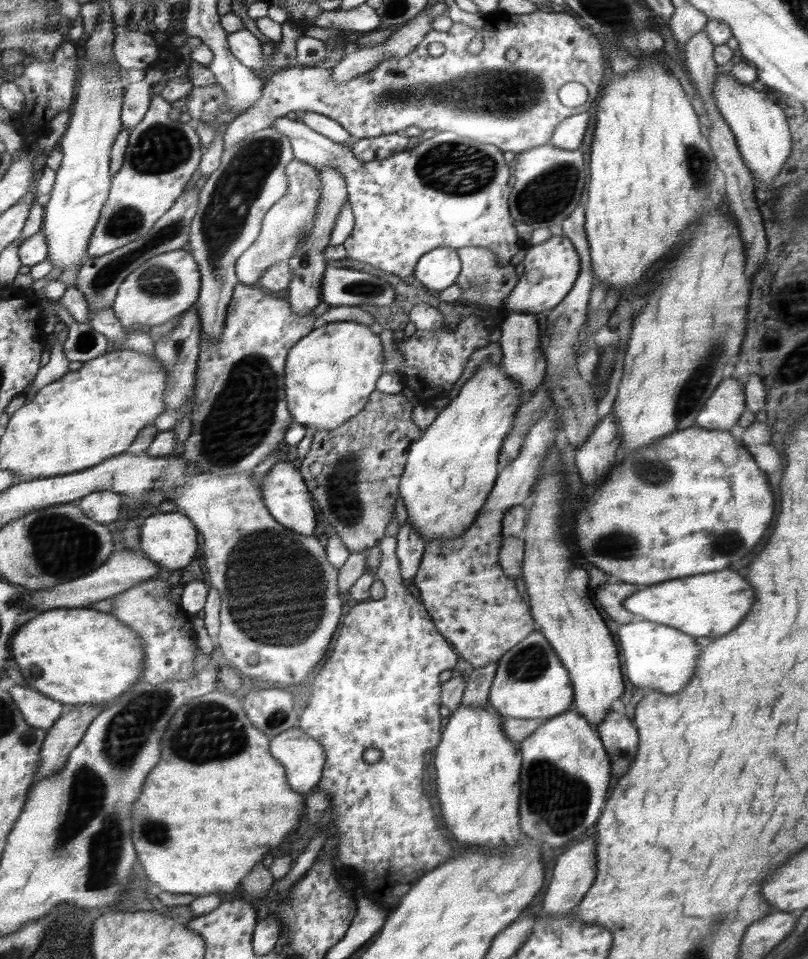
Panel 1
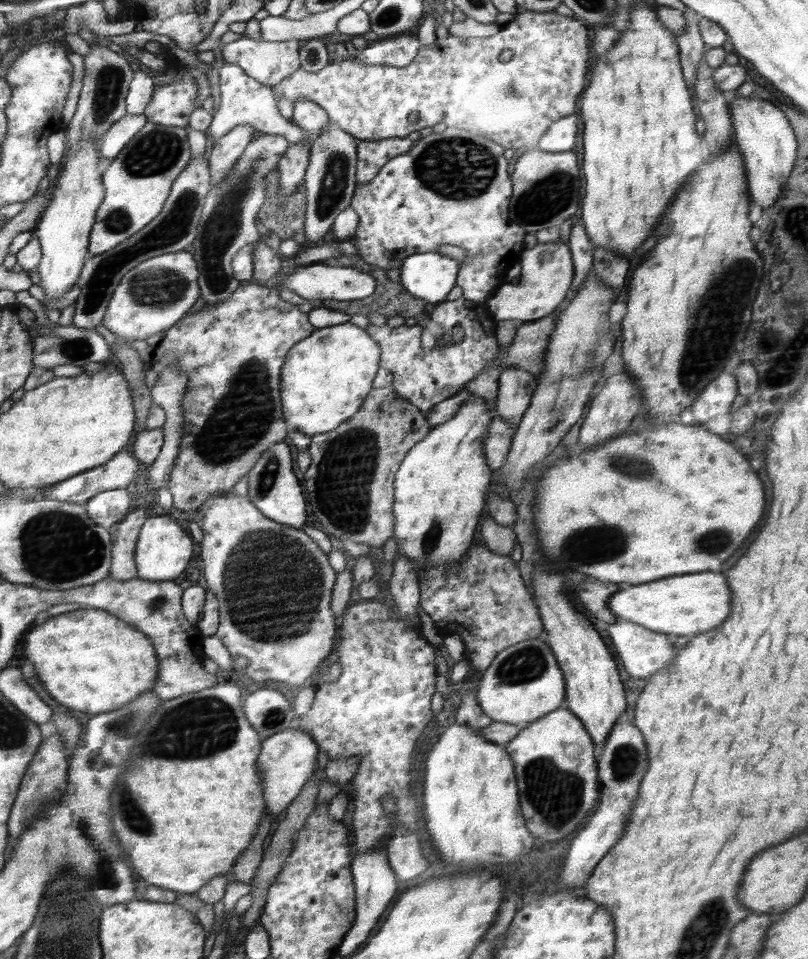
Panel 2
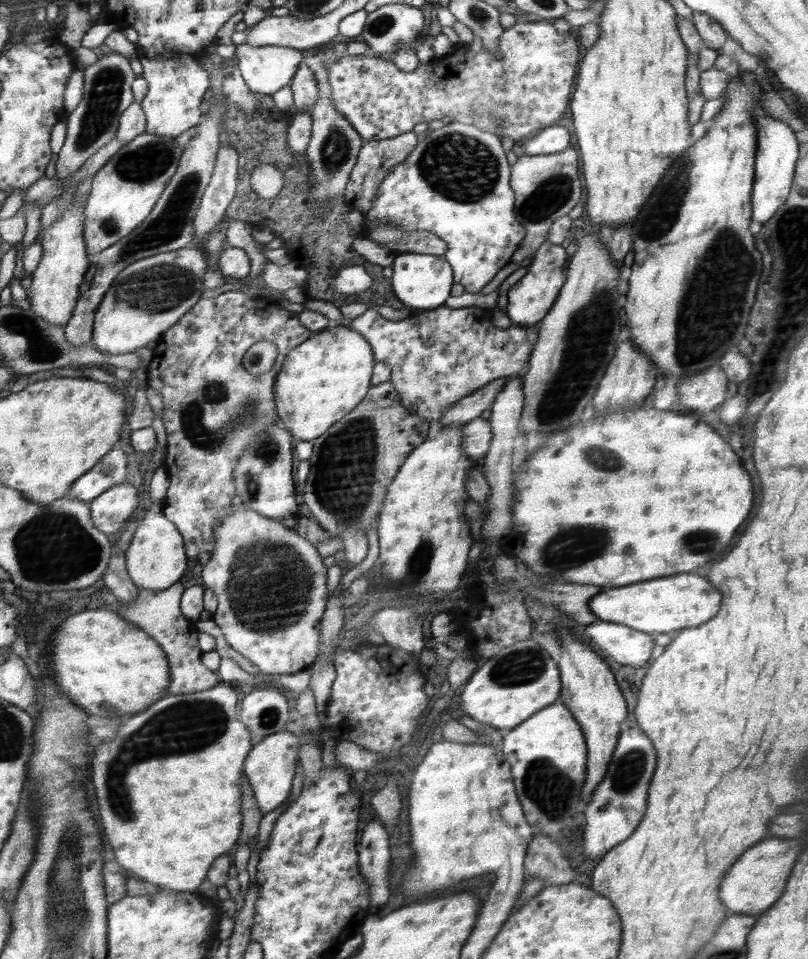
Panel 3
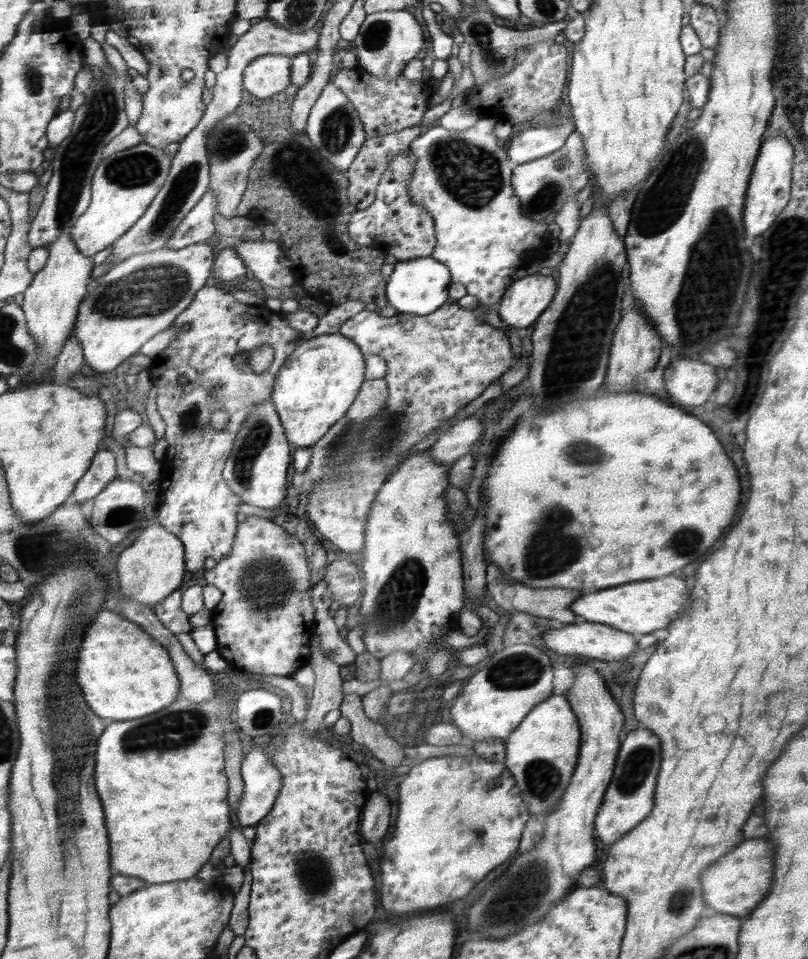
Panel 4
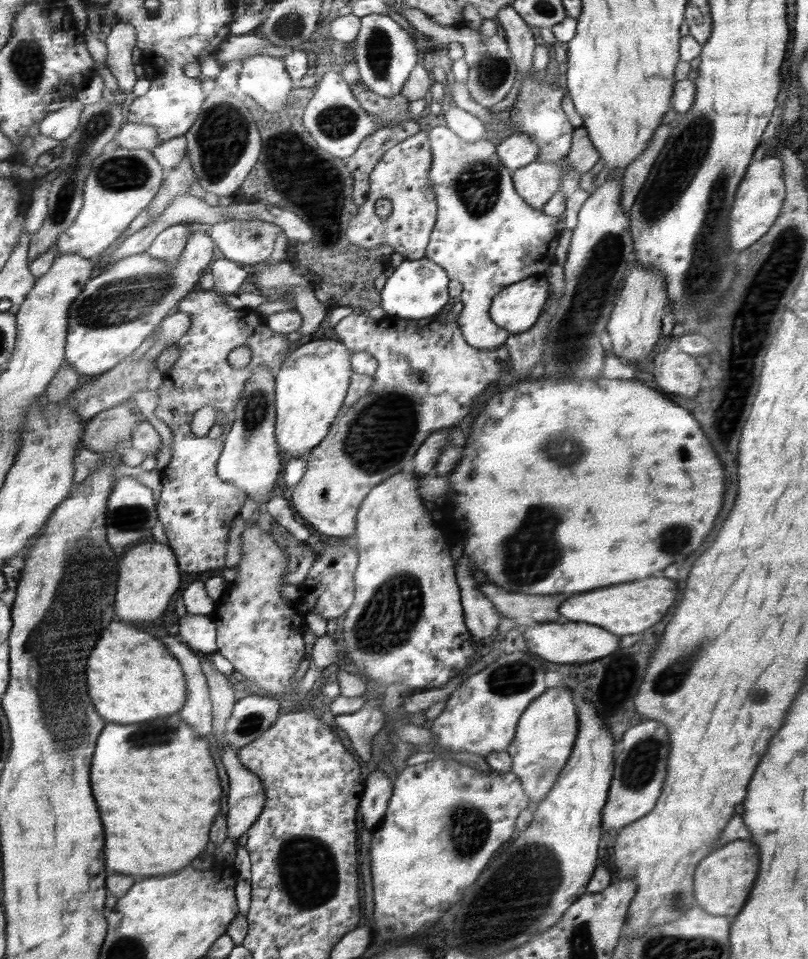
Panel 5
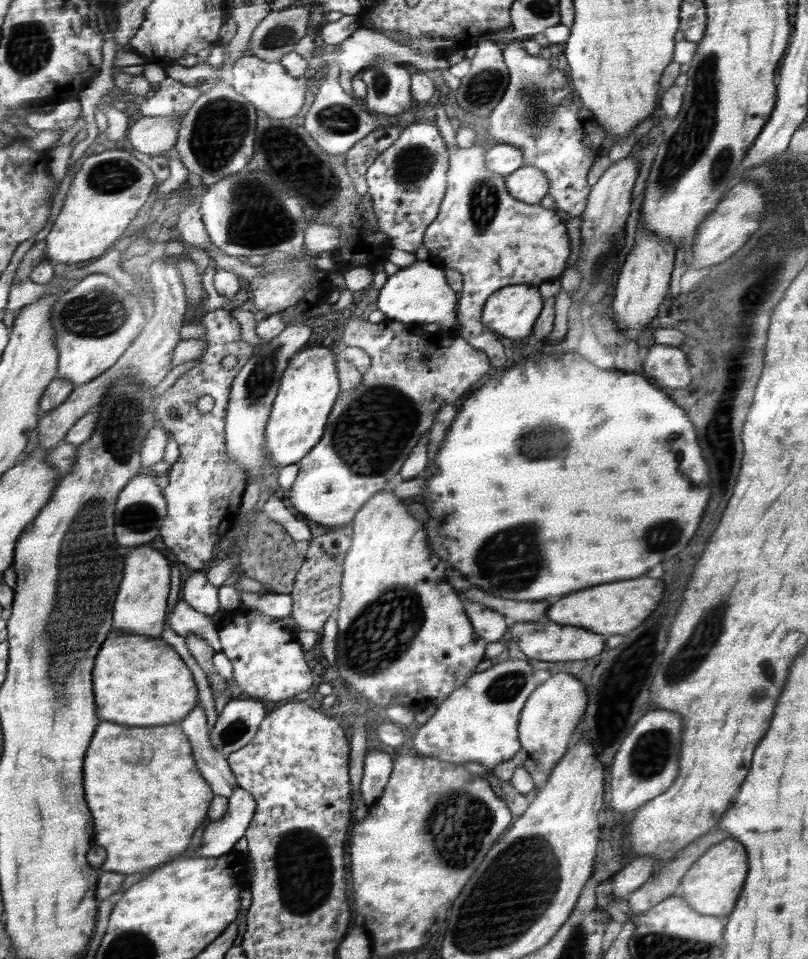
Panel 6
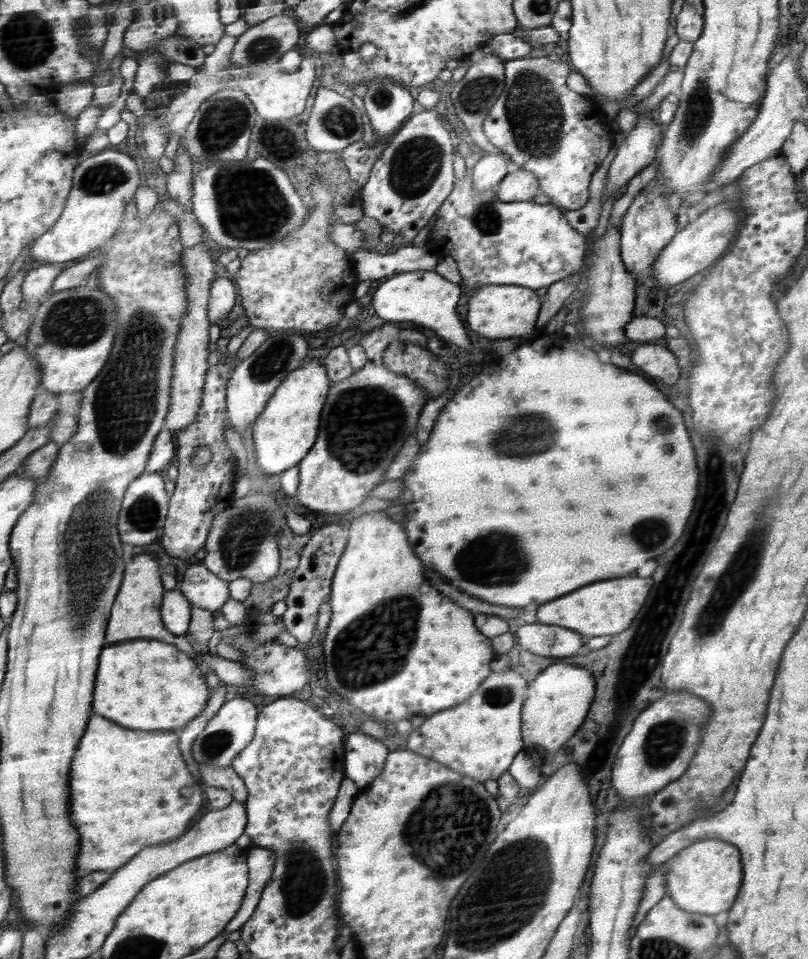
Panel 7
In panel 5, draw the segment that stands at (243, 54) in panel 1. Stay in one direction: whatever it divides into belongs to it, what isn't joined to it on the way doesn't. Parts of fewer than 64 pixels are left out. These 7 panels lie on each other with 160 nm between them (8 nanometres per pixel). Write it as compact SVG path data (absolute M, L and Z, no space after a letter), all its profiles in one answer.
M254 55L243 60L237 78L237 93L254 99L268 112L278 112L286 106L292 90L285 61L280 57Z

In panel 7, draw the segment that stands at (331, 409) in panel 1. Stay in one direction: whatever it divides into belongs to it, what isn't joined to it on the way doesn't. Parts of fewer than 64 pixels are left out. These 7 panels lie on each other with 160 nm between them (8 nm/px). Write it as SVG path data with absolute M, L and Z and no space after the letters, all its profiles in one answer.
M316 358L302 364L280 384L252 428L257 468L278 474L296 466L309 454L317 439L320 413L331 386L328 370Z

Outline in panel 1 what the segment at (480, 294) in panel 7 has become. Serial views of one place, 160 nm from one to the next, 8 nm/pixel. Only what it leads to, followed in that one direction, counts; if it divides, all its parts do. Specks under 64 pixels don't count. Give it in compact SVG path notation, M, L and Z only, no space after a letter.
M552 235L548 240L536 245L527 245L526 256L520 267L520 282L503 308L520 314L537 315L544 310L553 310L573 291L574 283L581 272L581 259L573 241L562 235Z

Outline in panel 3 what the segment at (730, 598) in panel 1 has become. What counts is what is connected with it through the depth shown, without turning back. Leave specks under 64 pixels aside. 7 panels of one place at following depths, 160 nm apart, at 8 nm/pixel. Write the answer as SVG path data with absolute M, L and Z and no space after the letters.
M696 574L668 576L662 580L648 580L642 584L630 584L626 588L610 588L601 592L602 594L594 595L589 602L590 610L598 618L626 624L630 628L651 635L692 628L708 622L718 614L718 608L724 598L706 578Z

